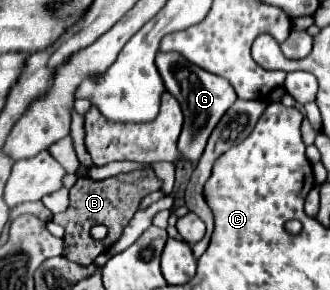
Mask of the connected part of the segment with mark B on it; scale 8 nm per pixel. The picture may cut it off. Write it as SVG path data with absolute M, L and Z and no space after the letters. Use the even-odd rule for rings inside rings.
M147 166L143 170L135 170L135 172L127 172L127 174L117 174L105 180L89 180L89 178L79 178L73 188L69 190L69 208L61 214L53 216L55 224L61 224L65 228L65 258L71 262L77 262L81 266L89 266L93 264L93 260L103 254L105 250L109 250L109 246L113 242L117 242L117 238L121 236L123 228L127 226L127 222L133 218L133 214L139 208L139 202L159 190L163 186L163 182L155 176L153 168ZM95 224L105 224L109 228L109 234L105 240L93 240L89 236L91 226Z

